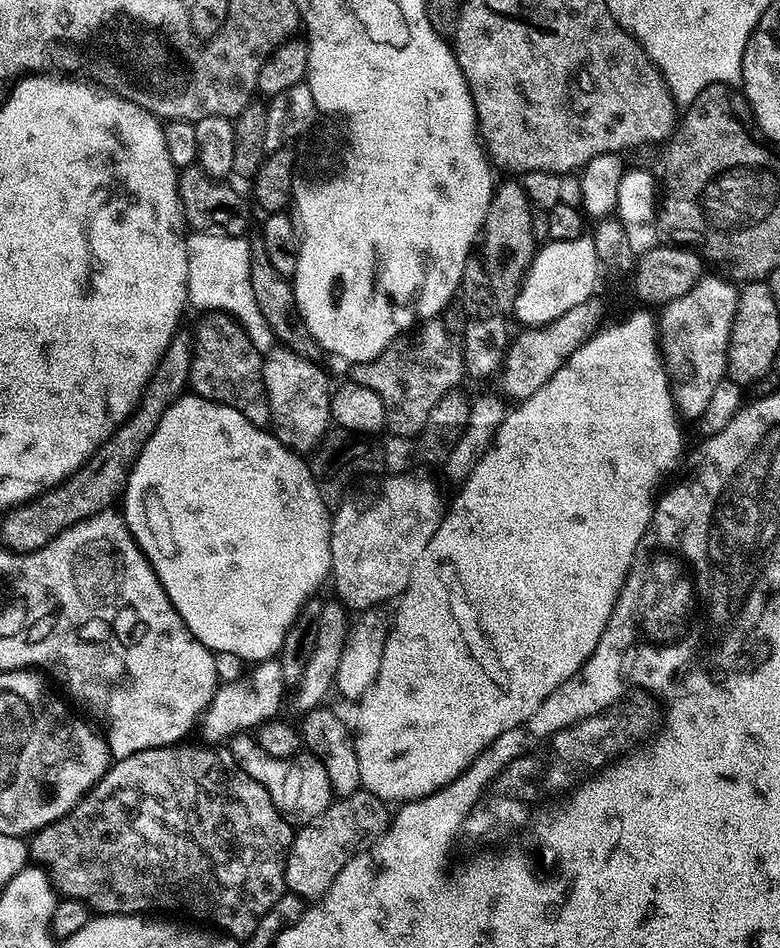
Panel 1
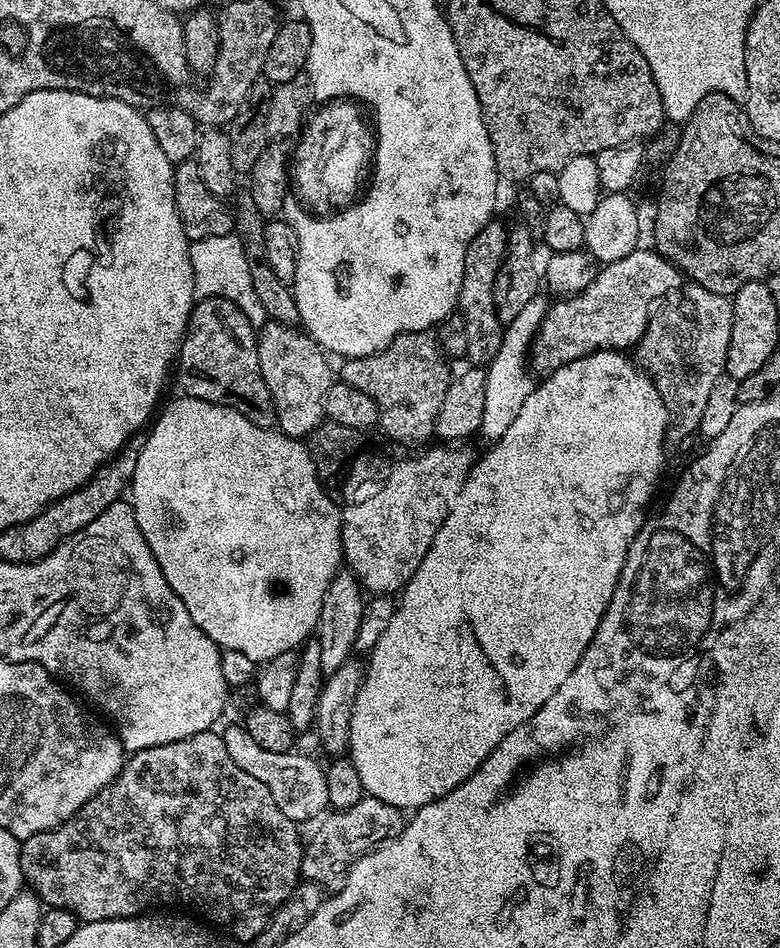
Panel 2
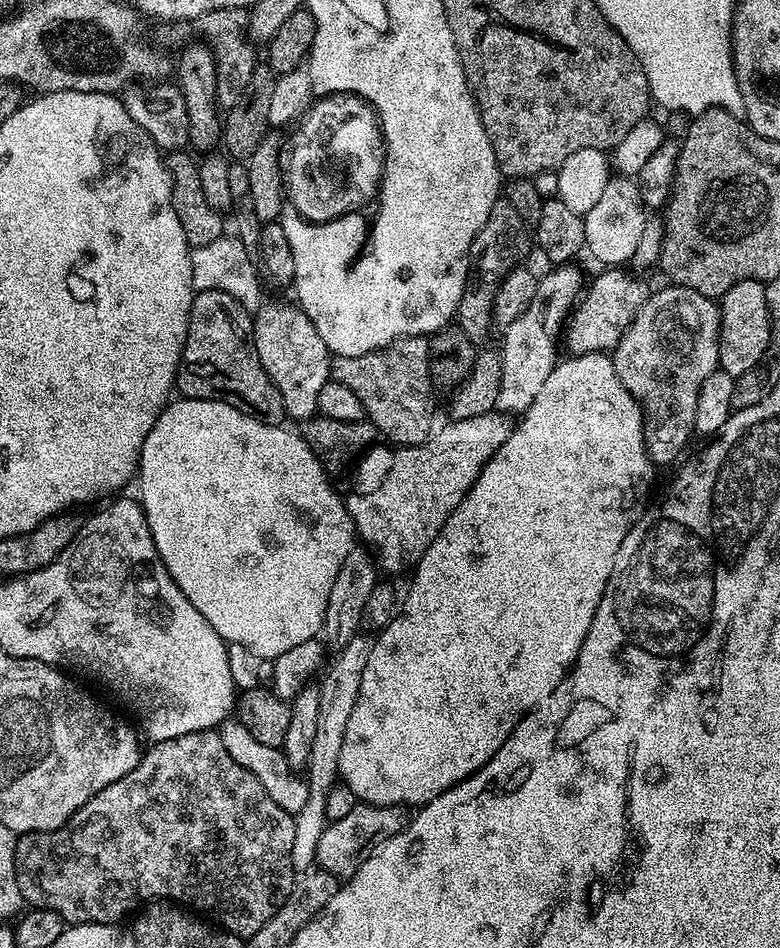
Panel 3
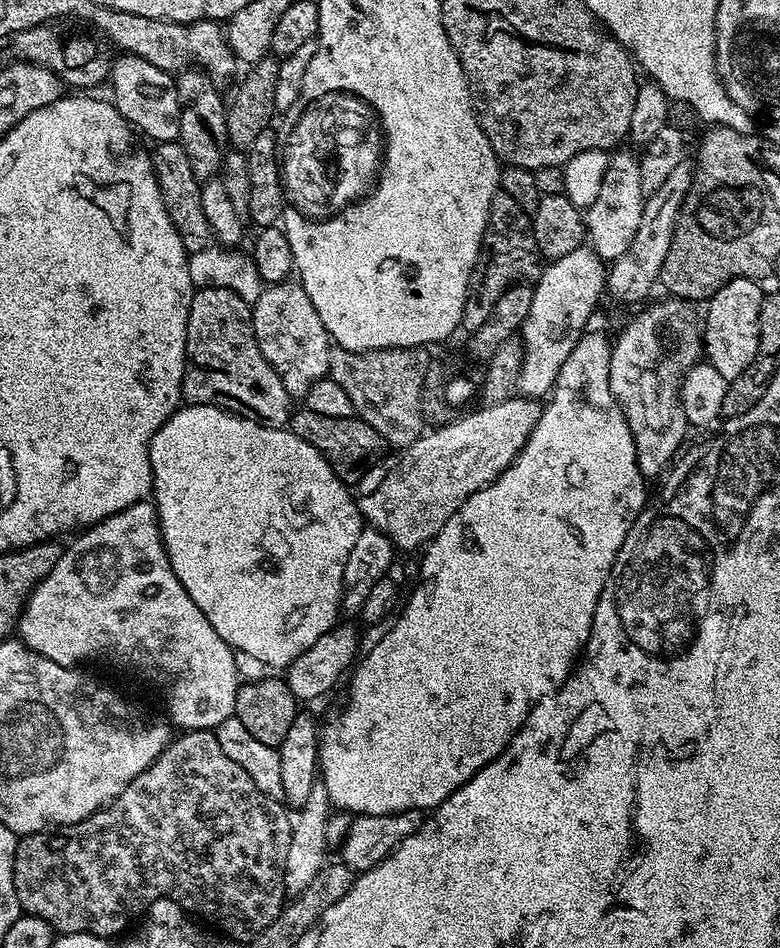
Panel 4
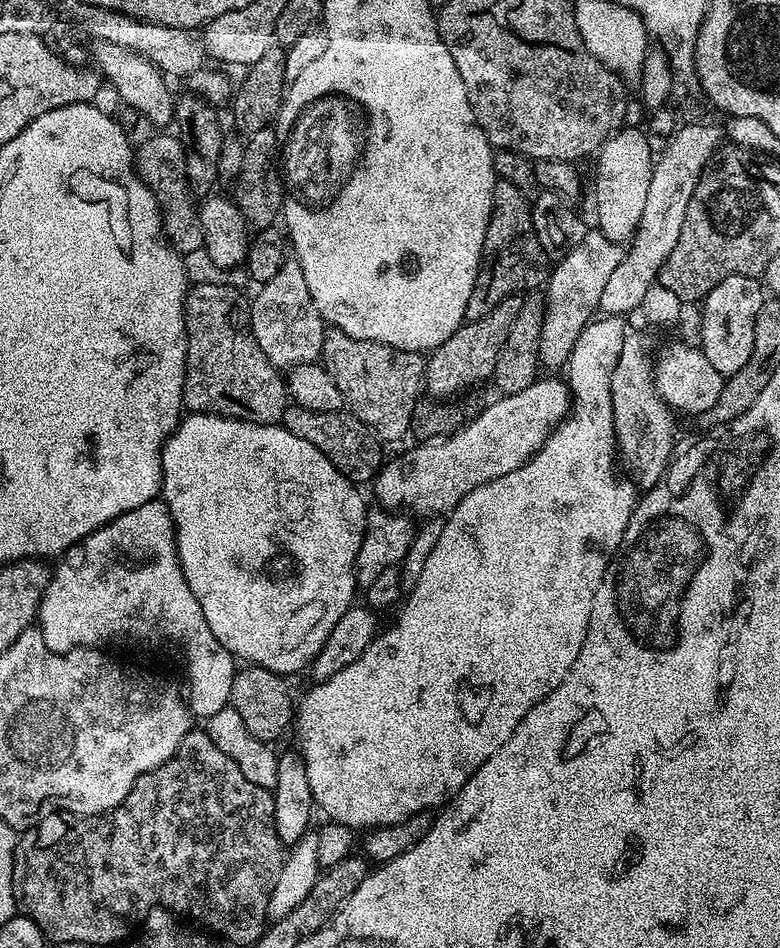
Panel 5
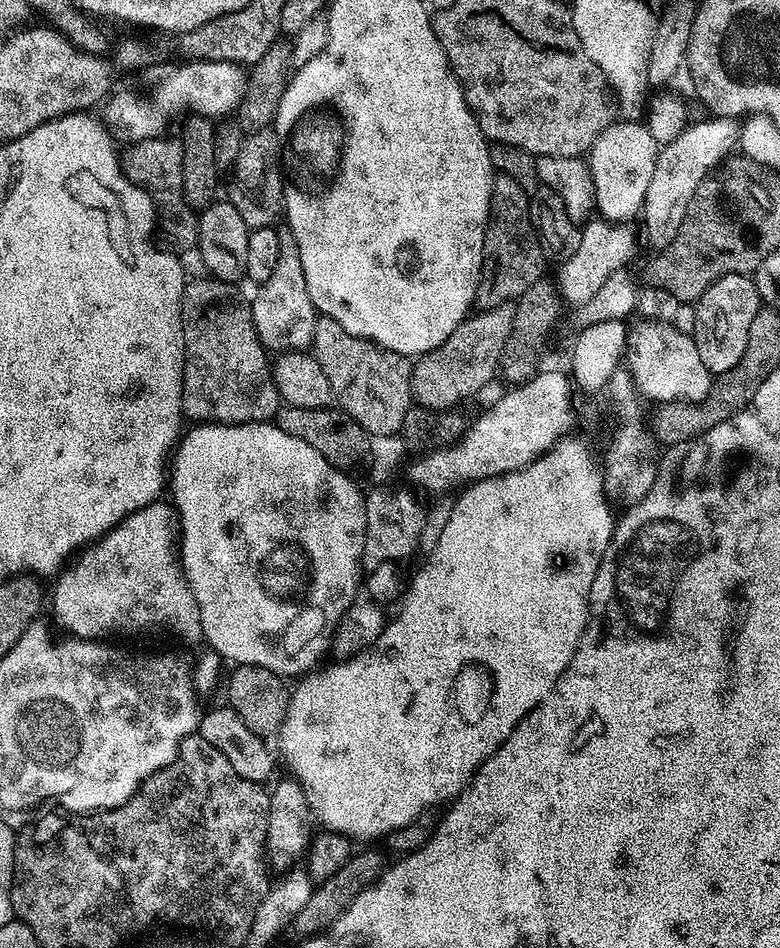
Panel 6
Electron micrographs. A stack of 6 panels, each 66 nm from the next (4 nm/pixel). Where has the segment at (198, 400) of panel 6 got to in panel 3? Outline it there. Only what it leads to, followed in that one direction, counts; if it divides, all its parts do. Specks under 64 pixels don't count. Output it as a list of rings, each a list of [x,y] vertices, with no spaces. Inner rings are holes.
[[[222,290],[196,292],[188,315],[184,355],[176,372],[175,391],[189,400],[226,402],[263,424],[285,423],[282,394],[258,358],[252,333],[253,317]]]

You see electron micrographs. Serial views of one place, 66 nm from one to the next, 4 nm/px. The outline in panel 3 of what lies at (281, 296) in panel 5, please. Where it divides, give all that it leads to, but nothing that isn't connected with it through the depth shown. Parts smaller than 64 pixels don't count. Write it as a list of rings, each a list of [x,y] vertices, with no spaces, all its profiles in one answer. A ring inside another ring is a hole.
[[[261,303],[252,321],[254,346],[266,374],[282,394],[284,415],[289,421],[307,422],[317,415],[318,394],[330,379],[330,353],[326,342],[314,330],[314,322],[295,303]]]

